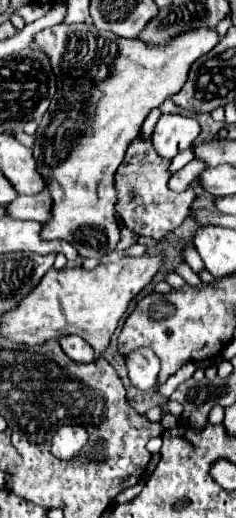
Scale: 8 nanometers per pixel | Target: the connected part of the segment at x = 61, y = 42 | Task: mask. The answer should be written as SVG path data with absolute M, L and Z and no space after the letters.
M55 24L33 36L33 44L51 58L57 94L35 136L35 162L51 192L51 222L43 224L43 238L67 240L83 258L105 258L119 242L115 212L115 170L127 146L137 138L149 110L177 94L189 66L207 54L219 36L215 30L181 34L161 46L117 38L89 24Z

